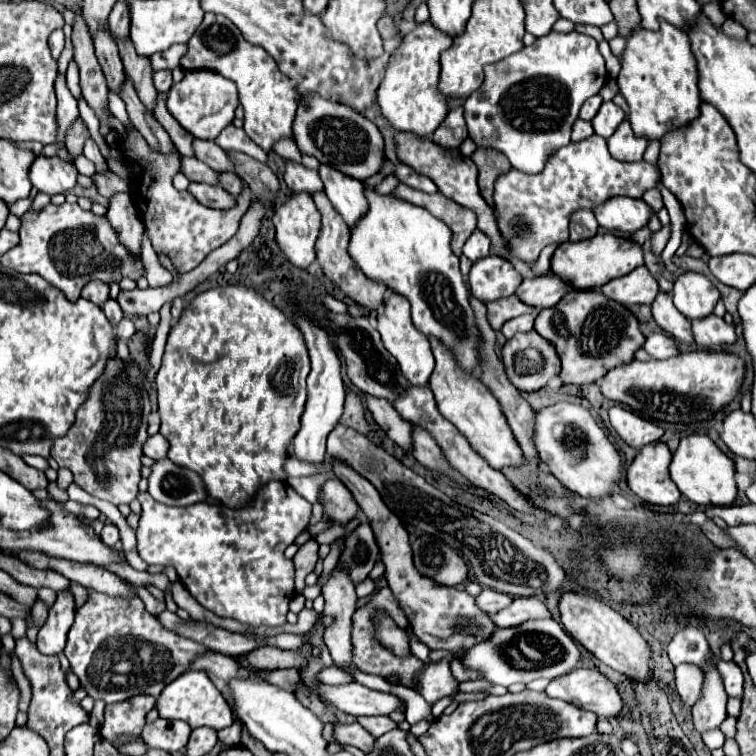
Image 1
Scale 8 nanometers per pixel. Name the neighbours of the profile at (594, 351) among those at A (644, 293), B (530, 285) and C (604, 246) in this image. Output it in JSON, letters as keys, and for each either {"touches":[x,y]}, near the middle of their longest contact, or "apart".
{"A":{"touches":[611,298]},"B":{"touches":[555,304]},"C":{"touches":[584,289]}}

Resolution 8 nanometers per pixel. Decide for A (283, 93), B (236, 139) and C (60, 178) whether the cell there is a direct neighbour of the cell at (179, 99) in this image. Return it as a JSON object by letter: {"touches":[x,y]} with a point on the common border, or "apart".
{"A":{"touches":[222,76]},"B":{"touches":[223,130]},"C":"apart"}

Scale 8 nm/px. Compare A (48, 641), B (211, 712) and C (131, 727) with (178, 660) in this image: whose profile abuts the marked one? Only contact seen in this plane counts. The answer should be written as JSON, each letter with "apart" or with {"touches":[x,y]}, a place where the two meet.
{"A":{"touches":[68,630]},"B":{"touches":[170,682]},"C":{"touches":[130,697]}}

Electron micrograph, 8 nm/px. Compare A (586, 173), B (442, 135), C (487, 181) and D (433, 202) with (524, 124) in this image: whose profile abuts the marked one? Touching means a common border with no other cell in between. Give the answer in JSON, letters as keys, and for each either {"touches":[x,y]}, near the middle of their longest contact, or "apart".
{"A":{"touches":[544,165]},"B":{"touches":[465,121]},"C":{"touches":[497,151]},"D":"apart"}

